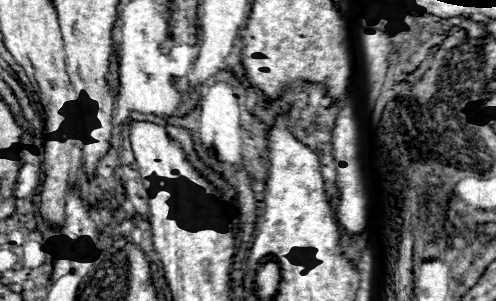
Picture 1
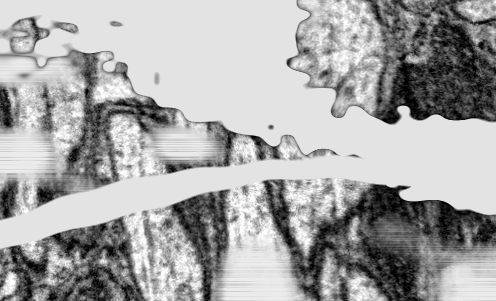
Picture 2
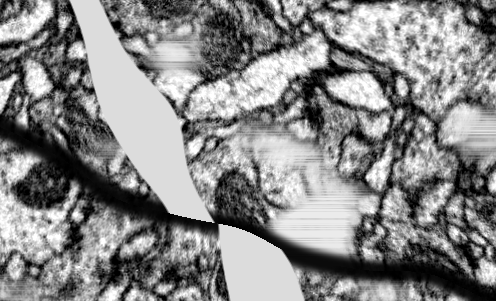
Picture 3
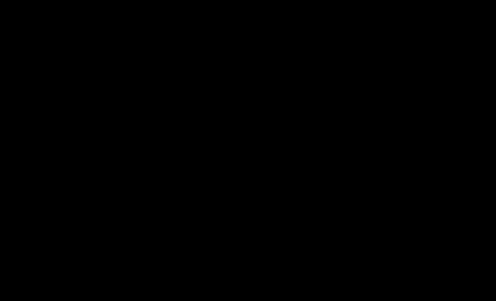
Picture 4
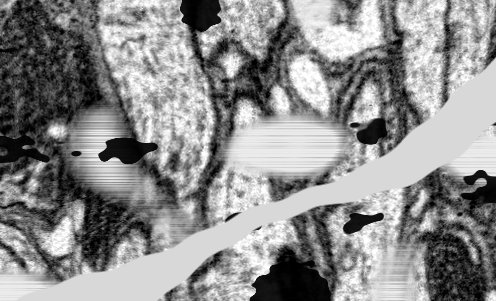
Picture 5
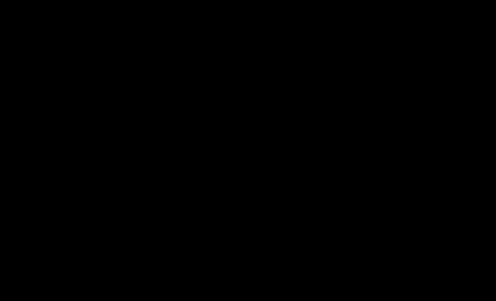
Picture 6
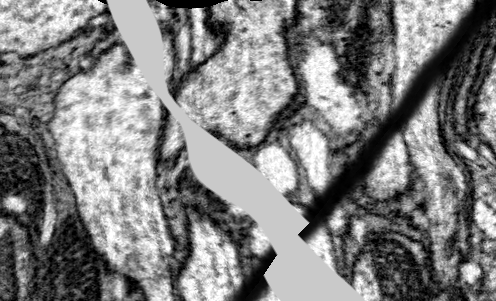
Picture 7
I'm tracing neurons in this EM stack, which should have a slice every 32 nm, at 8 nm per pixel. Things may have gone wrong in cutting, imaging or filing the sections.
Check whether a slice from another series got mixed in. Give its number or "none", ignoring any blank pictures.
3

